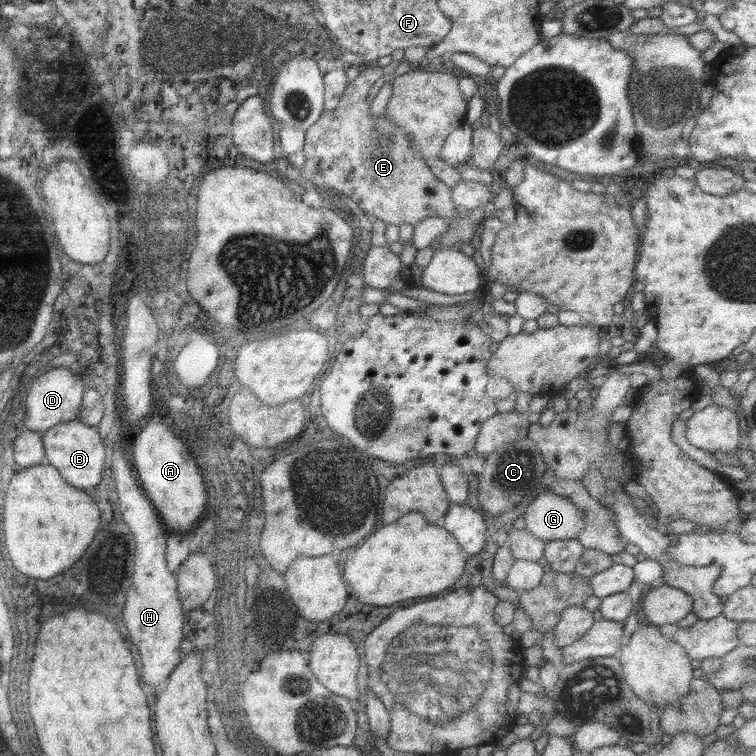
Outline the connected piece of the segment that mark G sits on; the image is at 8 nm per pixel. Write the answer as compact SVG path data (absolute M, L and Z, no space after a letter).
M546 489L540 491L522 514L524 529L544 543L575 539L582 530L582 513L571 502Z

